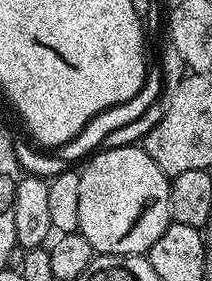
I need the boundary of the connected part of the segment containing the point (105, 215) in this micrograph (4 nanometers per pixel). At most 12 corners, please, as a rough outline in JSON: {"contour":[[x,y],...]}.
{"contour":[[139,145],[83,163],[79,233],[143,254],[172,221],[167,174]]}

